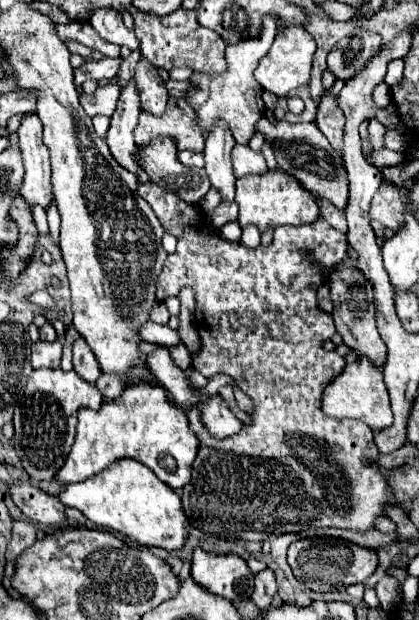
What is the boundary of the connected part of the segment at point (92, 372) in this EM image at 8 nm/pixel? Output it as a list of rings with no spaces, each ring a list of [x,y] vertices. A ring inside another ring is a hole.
[[[81,336],[73,344],[73,366],[75,366],[75,372],[81,378],[85,378],[87,382],[95,382],[101,376],[101,368],[97,366],[97,358],[89,350],[87,342]]]

